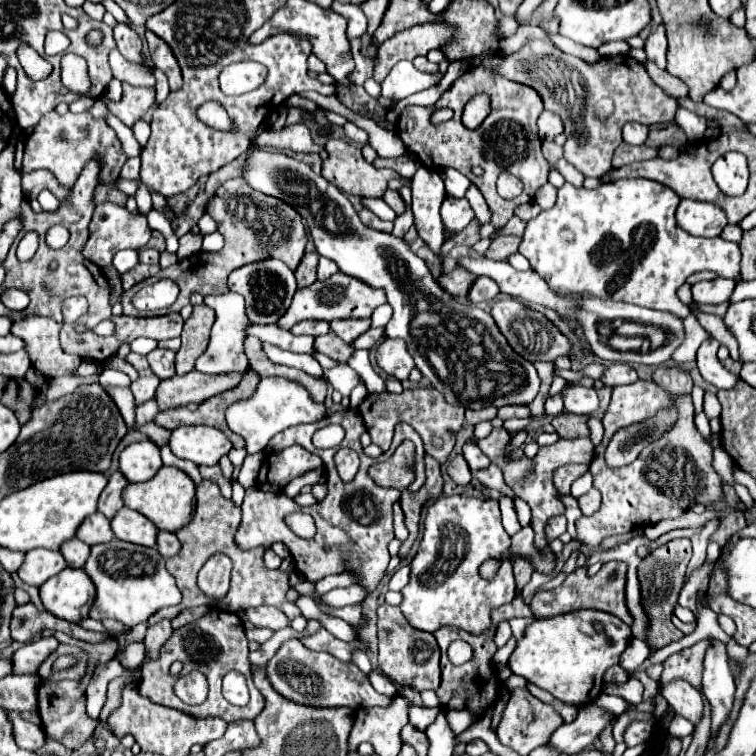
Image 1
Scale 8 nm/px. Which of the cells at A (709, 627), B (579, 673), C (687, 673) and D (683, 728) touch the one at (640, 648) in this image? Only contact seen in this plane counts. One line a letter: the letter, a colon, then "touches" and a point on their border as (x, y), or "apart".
A: touches (643, 661)
B: touches (624, 650)
C: apart
D: apart

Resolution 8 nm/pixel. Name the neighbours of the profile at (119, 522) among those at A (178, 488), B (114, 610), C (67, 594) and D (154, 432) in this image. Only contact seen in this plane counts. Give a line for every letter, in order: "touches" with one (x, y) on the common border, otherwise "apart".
A: touches (143, 515)
B: touches (134, 543)
C: apart
D: apart

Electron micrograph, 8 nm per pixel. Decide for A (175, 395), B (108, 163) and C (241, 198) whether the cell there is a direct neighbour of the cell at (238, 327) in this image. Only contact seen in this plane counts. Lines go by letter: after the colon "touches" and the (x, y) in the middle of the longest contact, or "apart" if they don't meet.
A: touches (221, 372)
B: apart
C: touches (216, 294)

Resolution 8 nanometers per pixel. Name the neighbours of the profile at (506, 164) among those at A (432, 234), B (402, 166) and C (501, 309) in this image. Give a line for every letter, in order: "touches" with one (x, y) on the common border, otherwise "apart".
A: touches (430, 168)
B: touches (416, 156)
C: apart

